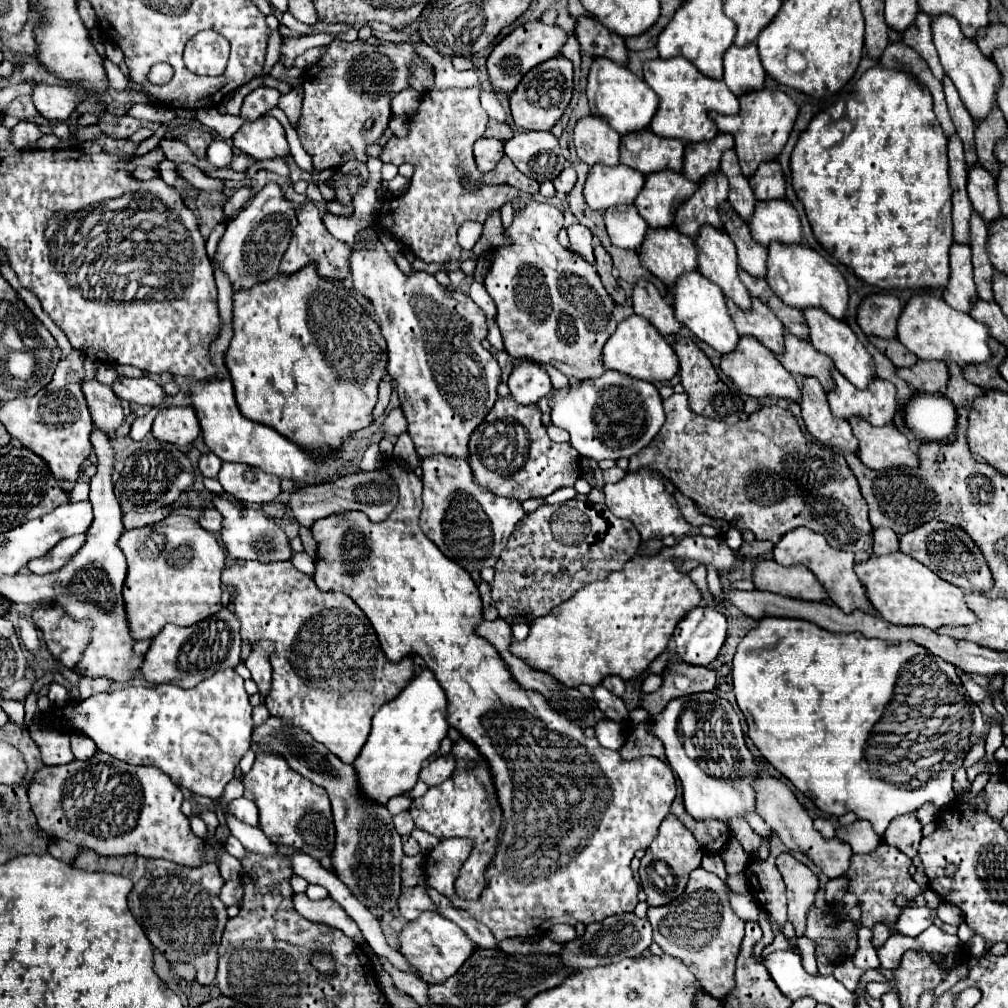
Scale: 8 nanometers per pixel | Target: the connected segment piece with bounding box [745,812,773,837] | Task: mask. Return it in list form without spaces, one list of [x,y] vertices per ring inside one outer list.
[[[756,812],[747,813],[745,815],[745,819],[758,835],[762,837],[769,837],[773,834],[772,829]]]

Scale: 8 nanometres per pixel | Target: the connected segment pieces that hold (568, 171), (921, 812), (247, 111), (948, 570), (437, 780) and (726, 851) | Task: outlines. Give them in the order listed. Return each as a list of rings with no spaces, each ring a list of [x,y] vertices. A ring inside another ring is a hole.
[[[566,167],[566,169],[554,179],[554,187],[556,187],[556,191],[562,193],[562,195],[568,195],[568,193],[572,191],[574,183],[576,183],[576,171],[574,171],[572,167]]]
[[[924,803],[922,809],[918,809],[916,817],[918,817],[918,821],[920,821],[922,825],[934,821],[934,817],[936,817],[936,809],[934,809],[934,805],[932,805],[932,803]]]
[[[258,87],[258,89],[254,89],[252,93],[246,95],[246,99],[242,103],[242,109],[240,109],[240,115],[246,121],[254,121],[254,119],[266,115],[270,109],[274,109],[278,99],[280,99],[280,93],[276,89]]]
[[[930,521],[920,525],[918,529],[906,533],[900,537],[900,551],[914,557],[916,561],[920,561],[922,565],[926,565],[930,571],[934,571],[936,575],[940,575],[942,579],[946,579],[952,585],[958,585],[962,589],[970,589],[970,591],[988,591],[992,587],[992,575],[988,565],[984,563],[976,543],[966,535],[964,529],[960,527],[952,527],[948,523],[942,521]]]
[[[438,757],[420,771],[418,779],[424,781],[426,785],[440,785],[442,781],[446,781],[452,775],[454,763],[456,763],[454,757],[452,759],[450,757]]]
[[[732,837],[726,847],[720,851],[720,857],[724,859],[724,865],[726,865],[726,871],[728,875],[734,875],[734,873],[744,873],[746,869],[746,863],[748,863],[748,857],[742,849],[742,845]]]

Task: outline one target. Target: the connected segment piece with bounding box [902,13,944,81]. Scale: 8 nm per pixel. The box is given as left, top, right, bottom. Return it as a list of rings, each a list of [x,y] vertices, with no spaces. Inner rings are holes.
[[[918,13],[914,25],[910,25],[902,33],[902,39],[904,39],[906,45],[910,45],[912,49],[916,49],[920,53],[920,57],[928,63],[930,71],[934,73],[934,77],[938,81],[942,81],[944,79],[944,71],[942,71],[936,47],[932,43],[932,27],[930,27],[930,23],[932,23],[932,19],[926,13]]]

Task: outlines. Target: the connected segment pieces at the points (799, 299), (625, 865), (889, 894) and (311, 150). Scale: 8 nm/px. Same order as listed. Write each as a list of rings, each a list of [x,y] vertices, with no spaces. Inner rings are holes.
[[[772,243],[768,247],[768,285],[772,291],[790,307],[806,311],[810,307],[820,307],[834,319],[844,319],[848,311],[848,283],[842,273],[828,263],[820,253],[808,245],[782,247],[782,243]]]
[[[386,459],[386,465],[384,469],[390,473],[390,477],[396,481],[398,489],[400,489],[400,499],[398,499],[398,505],[394,509],[394,513],[390,513],[390,517],[382,523],[372,523],[362,511],[344,511],[344,513],[336,513],[336,515],[328,515],[326,519],[318,519],[310,531],[318,543],[318,551],[316,551],[316,571],[314,571],[314,583],[320,591],[342,591],[346,595],[352,597],[352,601],[366,613],[366,617],[370,619],[376,635],[378,635],[378,641],[386,653],[386,657],[390,661],[400,661],[402,657],[406,655],[420,655],[428,669],[436,675],[438,683],[444,687],[444,693],[448,697],[448,723],[452,727],[456,727],[466,739],[474,741],[476,747],[480,747],[480,753],[488,759],[490,763],[490,769],[492,769],[492,775],[494,775],[494,783],[496,783],[496,791],[498,791],[498,799],[500,799],[500,805],[502,805],[502,837],[498,841],[498,849],[496,849],[496,855],[486,871],[486,889],[482,891],[482,897],[478,901],[464,901],[460,899],[456,893],[454,893],[454,879],[458,875],[458,869],[460,865],[466,861],[466,857],[470,855],[470,849],[472,849],[472,841],[470,839],[446,839],[446,841],[440,841],[428,855],[426,855],[426,881],[428,885],[432,885],[438,893],[446,895],[454,907],[460,907],[464,911],[468,911],[476,921],[484,923],[498,941],[502,939],[510,939],[510,937],[544,937],[548,933],[548,929],[556,923],[568,923],[568,925],[576,925],[576,923],[592,923],[592,921],[602,921],[604,917],[610,917],[610,915],[616,915],[616,913],[624,913],[624,911],[634,911],[636,903],[638,903],[638,885],[632,877],[632,871],[630,871],[630,861],[634,857],[634,853],[638,849],[646,849],[650,847],[652,839],[656,837],[658,833],[658,827],[662,823],[662,819],[668,815],[670,811],[670,805],[676,797],[676,779],[674,779],[674,773],[672,769],[656,759],[656,757],[638,757],[638,759],[632,759],[632,761],[624,761],[620,757],[618,751],[612,751],[612,749],[604,749],[596,739],[586,739],[582,729],[566,719],[564,715],[560,713],[554,713],[550,709],[550,705],[546,703],[546,699],[534,691],[526,691],[522,689],[510,675],[510,671],[502,665],[502,659],[500,655],[494,651],[494,647],[476,635],[474,627],[482,621],[482,601],[480,601],[480,595],[478,595],[478,589],[474,585],[474,581],[470,579],[470,575],[460,567],[456,565],[454,561],[446,559],[436,547],[434,543],[430,543],[430,539],[426,539],[424,531],[420,529],[418,525],[418,515],[420,515],[420,509],[422,509],[422,481],[416,477],[414,471],[406,471],[404,467],[400,467],[394,459]]]
[[[880,843],[878,849],[870,855],[852,855],[846,877],[850,879],[850,891],[854,891],[858,895],[858,905],[862,909],[860,921],[864,927],[872,929],[876,923],[884,923],[892,933],[898,933],[896,919],[902,913],[902,907],[898,907],[894,903],[894,899],[898,895],[914,899],[916,895],[922,895],[928,889],[926,885],[920,885],[912,879],[910,865],[912,865],[912,861],[902,851],[898,851],[896,847],[892,847],[888,843]]]
[[[370,37],[352,43],[336,39],[326,45],[326,51],[320,55],[318,63],[306,71],[302,83],[304,103],[298,135],[304,151],[312,157],[314,169],[340,167],[350,159],[366,161],[366,147],[376,145],[388,129],[392,117],[390,99],[410,87],[410,65],[416,59],[434,69],[432,63],[420,57],[418,49],[410,43],[390,43]],[[366,119],[374,119],[374,127],[364,133],[362,125]]]

